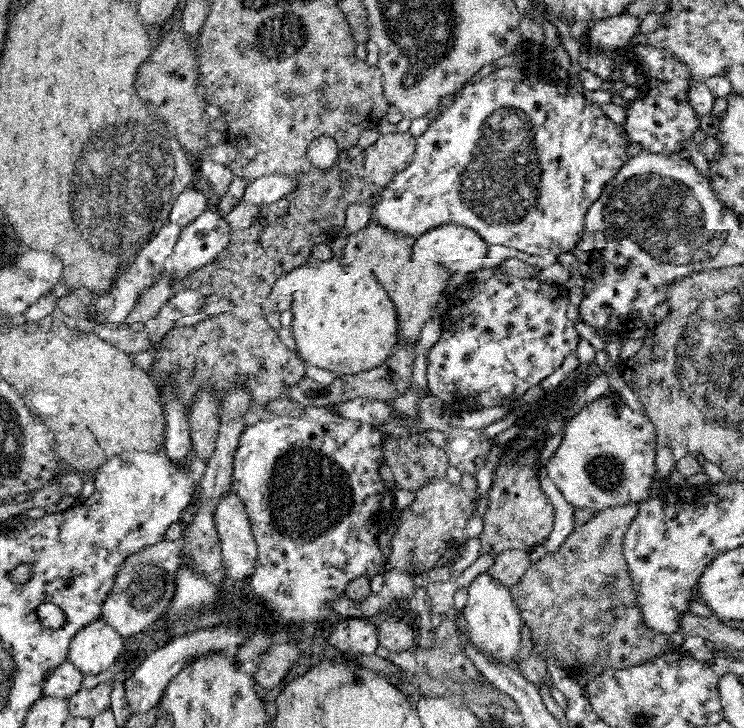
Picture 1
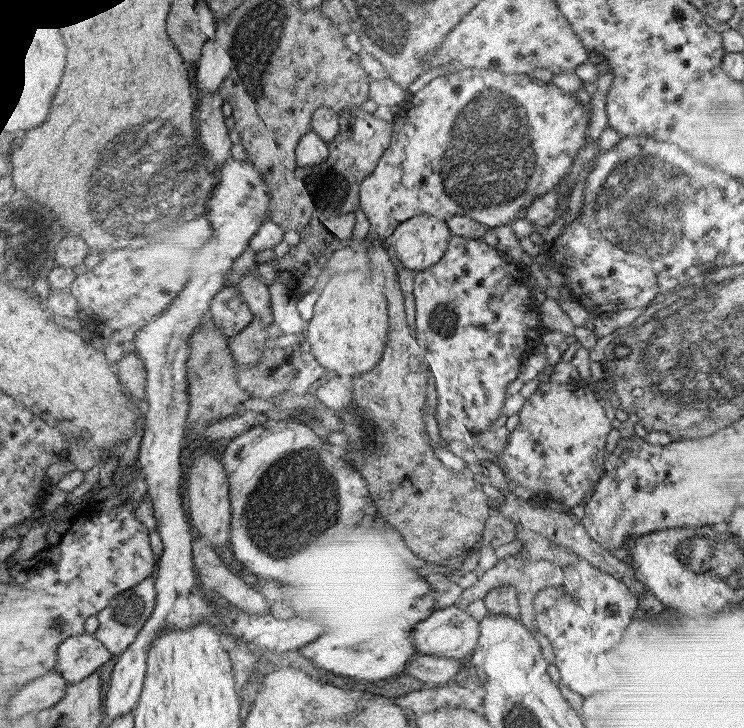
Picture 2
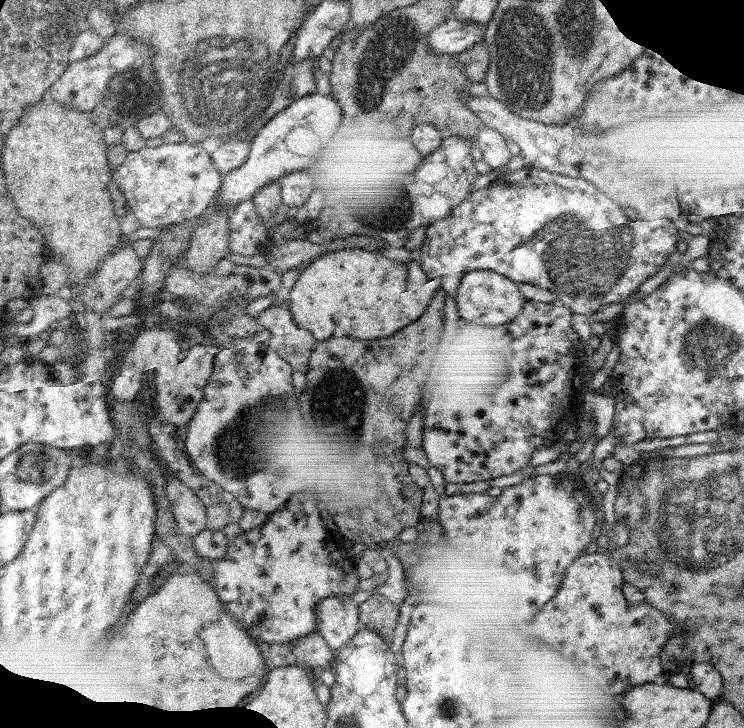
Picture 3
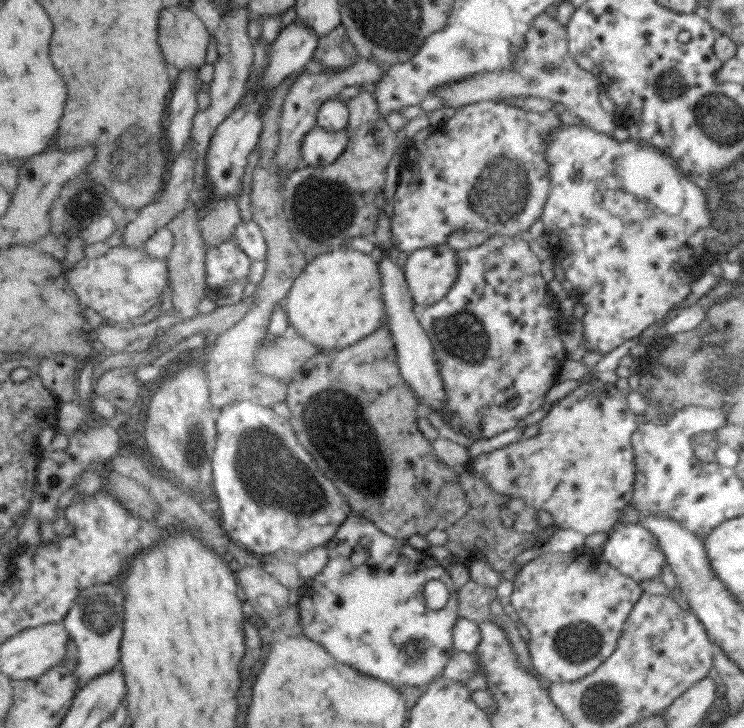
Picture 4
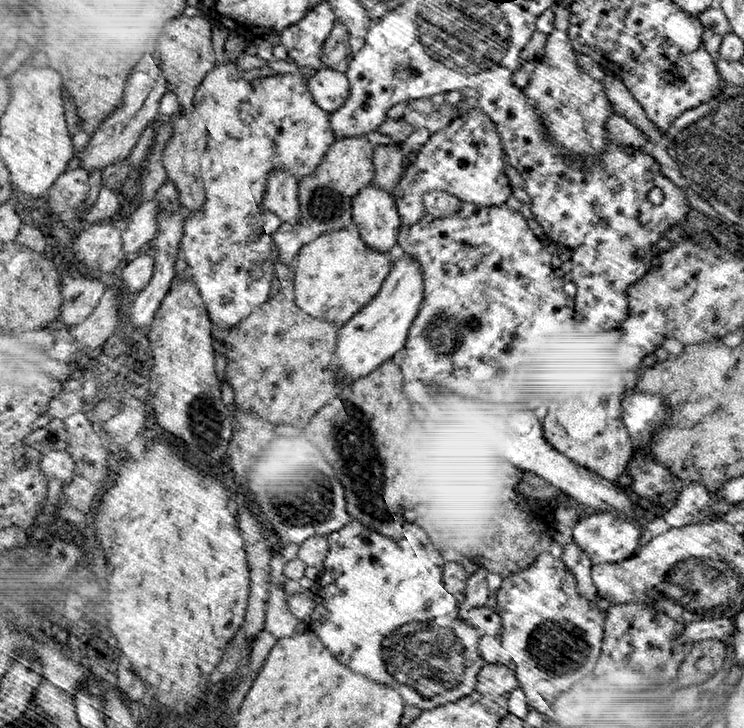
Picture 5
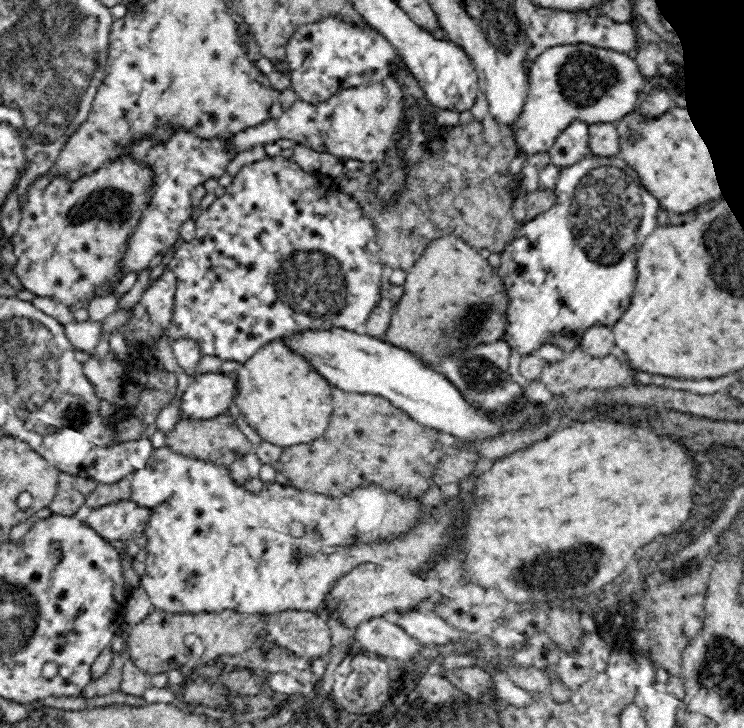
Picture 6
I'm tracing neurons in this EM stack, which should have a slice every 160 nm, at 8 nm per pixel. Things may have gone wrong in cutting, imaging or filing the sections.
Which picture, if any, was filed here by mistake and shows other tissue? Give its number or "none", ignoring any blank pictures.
none

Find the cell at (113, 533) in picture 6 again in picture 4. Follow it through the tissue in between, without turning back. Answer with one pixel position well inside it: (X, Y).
(318, 7)

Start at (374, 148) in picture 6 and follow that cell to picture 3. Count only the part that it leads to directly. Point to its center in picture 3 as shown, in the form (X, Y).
(521, 545)

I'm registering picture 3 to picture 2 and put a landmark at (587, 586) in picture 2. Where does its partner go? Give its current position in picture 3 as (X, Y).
(479, 673)

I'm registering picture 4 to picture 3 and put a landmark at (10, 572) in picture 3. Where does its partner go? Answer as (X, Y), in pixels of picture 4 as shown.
(129, 715)

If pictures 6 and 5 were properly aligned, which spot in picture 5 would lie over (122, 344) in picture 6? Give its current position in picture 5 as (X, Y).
(450, 134)

